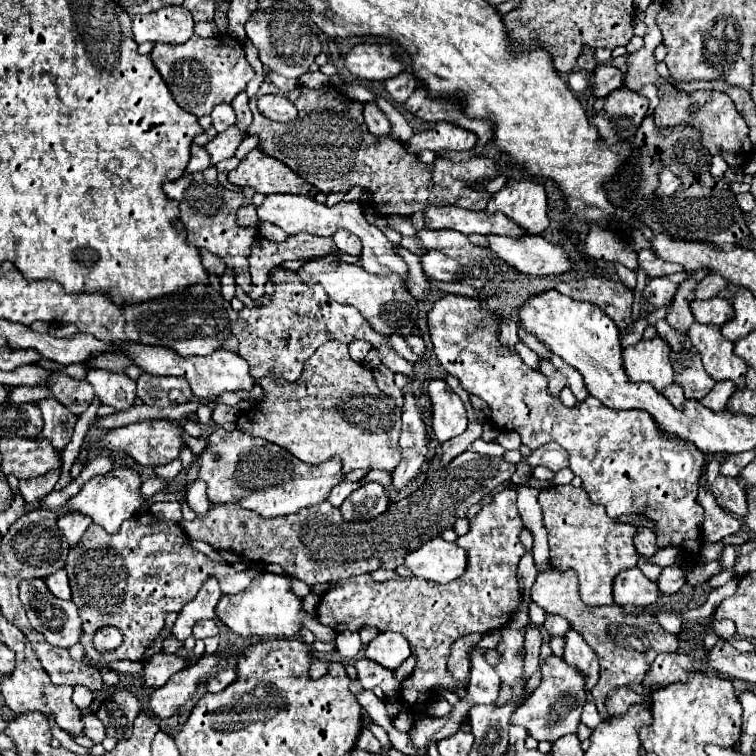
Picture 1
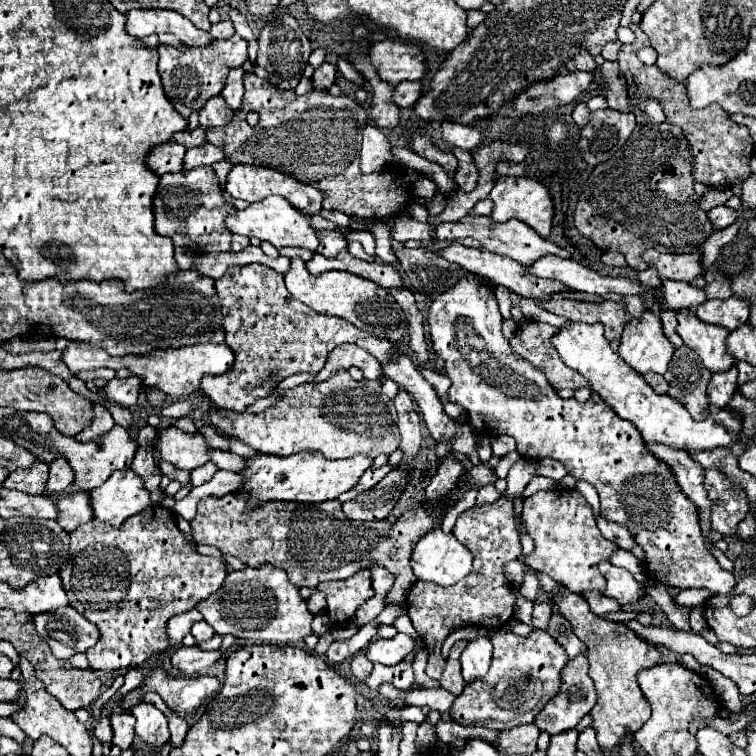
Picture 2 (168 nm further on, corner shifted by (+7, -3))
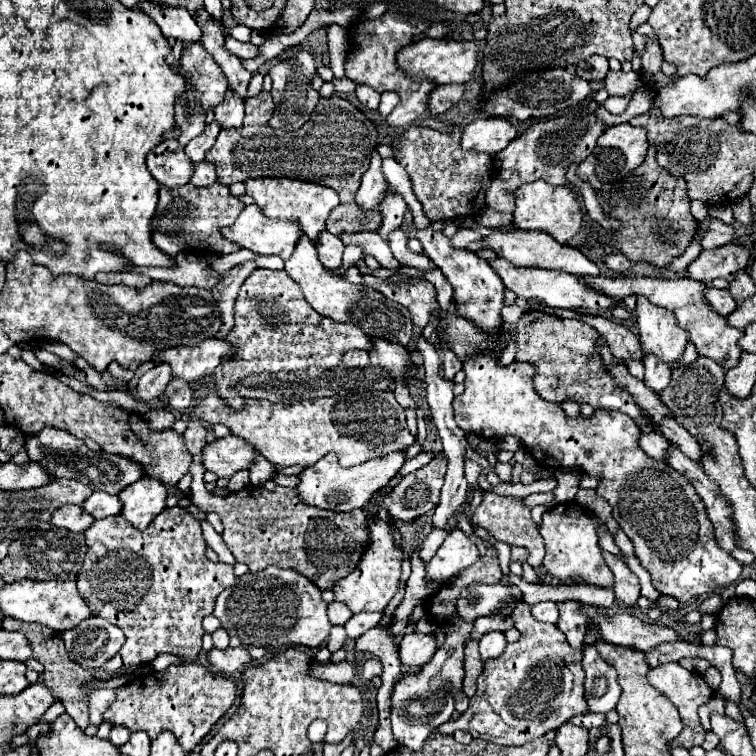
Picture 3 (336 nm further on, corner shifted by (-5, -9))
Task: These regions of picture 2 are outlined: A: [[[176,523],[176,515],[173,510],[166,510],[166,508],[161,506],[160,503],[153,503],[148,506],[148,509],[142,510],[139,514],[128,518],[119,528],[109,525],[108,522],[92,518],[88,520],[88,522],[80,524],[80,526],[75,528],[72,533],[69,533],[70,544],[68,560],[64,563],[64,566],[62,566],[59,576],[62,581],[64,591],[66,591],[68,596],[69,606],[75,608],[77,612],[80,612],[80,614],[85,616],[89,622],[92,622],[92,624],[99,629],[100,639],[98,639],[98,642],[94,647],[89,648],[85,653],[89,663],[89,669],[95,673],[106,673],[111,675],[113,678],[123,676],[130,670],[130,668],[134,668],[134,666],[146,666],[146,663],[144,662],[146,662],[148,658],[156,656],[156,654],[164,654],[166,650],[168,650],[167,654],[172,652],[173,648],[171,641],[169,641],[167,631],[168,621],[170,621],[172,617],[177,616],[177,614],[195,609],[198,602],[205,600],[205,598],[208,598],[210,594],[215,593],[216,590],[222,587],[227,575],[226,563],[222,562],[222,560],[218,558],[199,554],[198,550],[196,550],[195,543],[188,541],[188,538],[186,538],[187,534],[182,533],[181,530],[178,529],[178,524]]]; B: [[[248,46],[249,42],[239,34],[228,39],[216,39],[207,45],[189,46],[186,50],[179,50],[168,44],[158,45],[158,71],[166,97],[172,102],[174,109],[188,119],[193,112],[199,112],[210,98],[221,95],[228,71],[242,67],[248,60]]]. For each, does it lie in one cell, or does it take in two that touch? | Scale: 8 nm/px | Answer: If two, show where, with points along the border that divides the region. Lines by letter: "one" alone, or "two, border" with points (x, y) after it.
A: one
B: one

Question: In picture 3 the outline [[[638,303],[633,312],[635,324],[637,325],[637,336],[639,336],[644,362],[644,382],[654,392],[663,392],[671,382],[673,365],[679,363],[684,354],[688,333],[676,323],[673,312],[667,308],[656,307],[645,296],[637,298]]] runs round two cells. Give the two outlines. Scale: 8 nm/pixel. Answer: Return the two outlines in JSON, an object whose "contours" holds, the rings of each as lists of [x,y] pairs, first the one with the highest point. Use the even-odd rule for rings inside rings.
{"contours":[[[[645,296],[637,298],[633,312],[643,357],[654,356],[661,363],[673,367],[684,354],[688,333],[676,323],[673,312],[656,307]]],[[[654,356],[643,357],[644,362],[644,382],[649,388],[653,388],[654,392],[663,392],[671,382],[671,372],[673,367],[668,364],[661,363]]]]}

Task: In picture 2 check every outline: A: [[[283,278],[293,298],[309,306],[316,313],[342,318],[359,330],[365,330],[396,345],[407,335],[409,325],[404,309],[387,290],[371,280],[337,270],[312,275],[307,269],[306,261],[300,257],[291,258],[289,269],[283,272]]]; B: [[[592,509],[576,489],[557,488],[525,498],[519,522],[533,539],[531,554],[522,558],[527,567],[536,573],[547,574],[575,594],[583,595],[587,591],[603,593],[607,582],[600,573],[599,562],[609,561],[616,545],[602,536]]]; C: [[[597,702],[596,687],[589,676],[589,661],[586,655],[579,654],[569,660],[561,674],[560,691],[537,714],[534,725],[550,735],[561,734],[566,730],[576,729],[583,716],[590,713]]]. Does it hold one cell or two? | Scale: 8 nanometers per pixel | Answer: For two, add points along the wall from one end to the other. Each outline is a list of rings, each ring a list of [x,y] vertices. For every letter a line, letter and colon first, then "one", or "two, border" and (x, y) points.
A: one
B: one
C: one

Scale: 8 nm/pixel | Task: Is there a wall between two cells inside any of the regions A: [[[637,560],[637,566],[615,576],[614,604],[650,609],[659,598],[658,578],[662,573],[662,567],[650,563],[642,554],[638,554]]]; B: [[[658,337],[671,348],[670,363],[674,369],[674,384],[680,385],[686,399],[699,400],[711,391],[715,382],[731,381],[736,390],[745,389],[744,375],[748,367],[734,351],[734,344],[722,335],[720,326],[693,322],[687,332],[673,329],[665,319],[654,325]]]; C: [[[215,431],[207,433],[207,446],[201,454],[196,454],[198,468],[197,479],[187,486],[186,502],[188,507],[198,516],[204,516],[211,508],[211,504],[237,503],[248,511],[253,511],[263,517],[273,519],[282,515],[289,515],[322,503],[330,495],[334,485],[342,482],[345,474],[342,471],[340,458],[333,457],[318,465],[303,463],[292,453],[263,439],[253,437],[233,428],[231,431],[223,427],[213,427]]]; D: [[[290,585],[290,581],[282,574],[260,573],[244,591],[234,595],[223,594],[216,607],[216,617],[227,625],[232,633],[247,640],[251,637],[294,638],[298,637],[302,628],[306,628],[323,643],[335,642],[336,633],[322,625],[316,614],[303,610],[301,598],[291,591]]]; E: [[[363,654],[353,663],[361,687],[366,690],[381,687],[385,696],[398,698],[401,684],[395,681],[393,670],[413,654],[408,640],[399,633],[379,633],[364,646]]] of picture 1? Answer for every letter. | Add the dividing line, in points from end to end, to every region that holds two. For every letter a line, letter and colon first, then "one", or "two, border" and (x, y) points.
A: two, border (635, 566), (648, 578), (657, 583)
B: two, border (687, 332), (690, 343), (698, 351), (702, 367), (715, 381)
C: two, border (196, 480), (200, 479), (206, 485), (206, 497), (212, 503)
D: one
E: two, border (364, 655), (366, 658), (374, 660), (392, 670)

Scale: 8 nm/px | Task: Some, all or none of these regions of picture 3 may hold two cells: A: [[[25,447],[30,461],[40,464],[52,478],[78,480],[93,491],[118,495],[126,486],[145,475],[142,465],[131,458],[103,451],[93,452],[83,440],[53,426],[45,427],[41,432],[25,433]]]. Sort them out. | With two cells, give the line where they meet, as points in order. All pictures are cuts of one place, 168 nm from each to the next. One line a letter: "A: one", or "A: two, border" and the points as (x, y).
A: one

